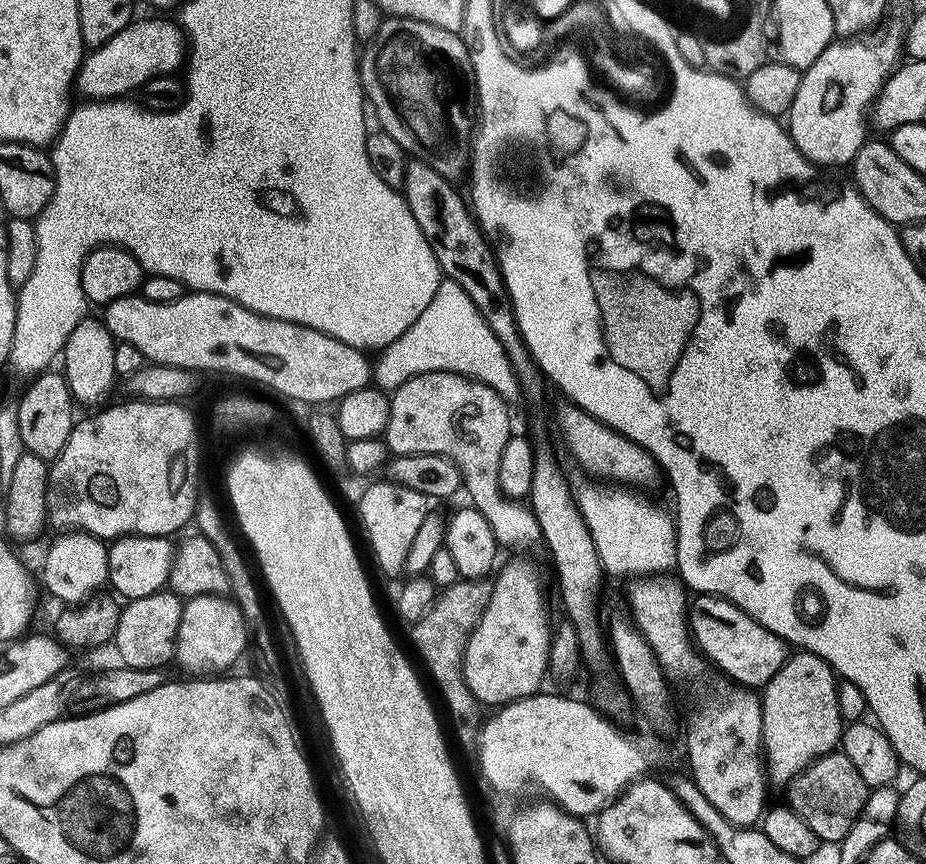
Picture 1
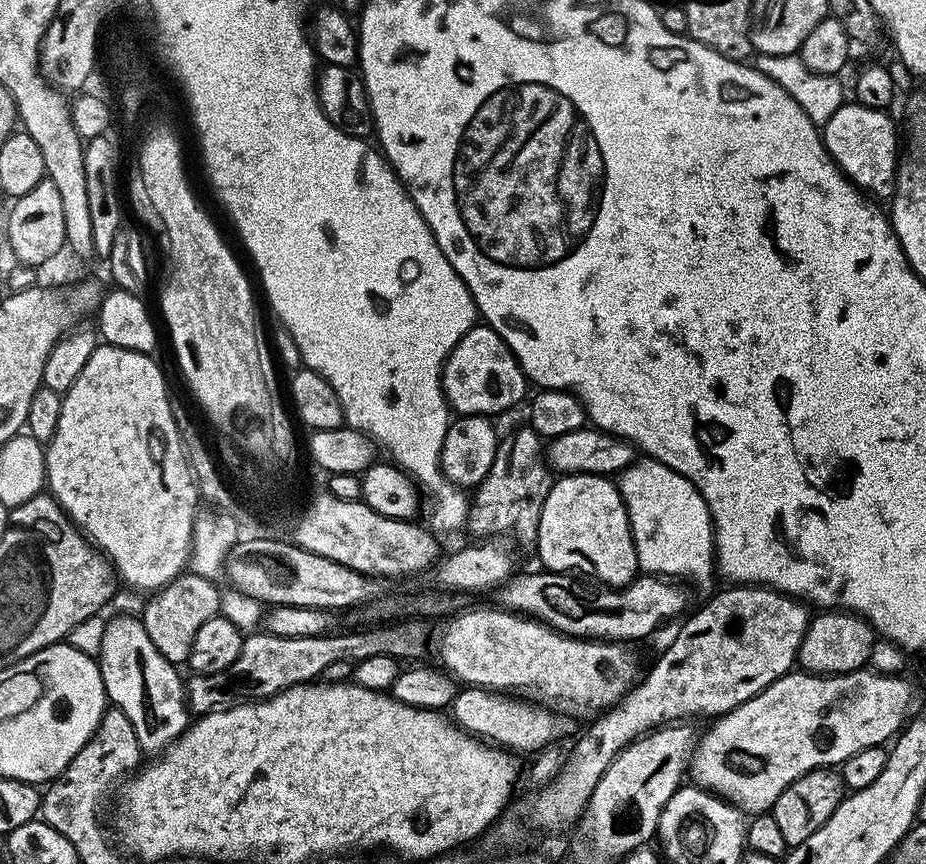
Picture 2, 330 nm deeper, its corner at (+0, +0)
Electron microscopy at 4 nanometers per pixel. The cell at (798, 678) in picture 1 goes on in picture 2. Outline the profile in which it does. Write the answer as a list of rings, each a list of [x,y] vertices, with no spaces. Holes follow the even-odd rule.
[[[824,610],[813,615],[808,621],[808,629],[802,638],[798,664],[805,672],[822,676],[836,676],[839,672],[855,672],[868,664],[878,634],[872,625],[855,612]]]

